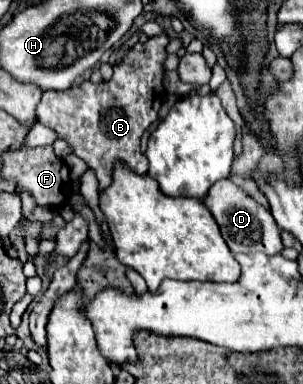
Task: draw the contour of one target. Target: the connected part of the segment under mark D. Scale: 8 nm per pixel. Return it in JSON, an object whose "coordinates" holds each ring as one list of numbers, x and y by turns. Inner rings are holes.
{"coordinates":[[218,180,204,198,206,208,212,212,214,220,220,226,220,232,232,252,264,252,268,256,278,254,284,246,280,240,280,228,276,226,272,214,254,202,244,190,240,190,230,180]]}

